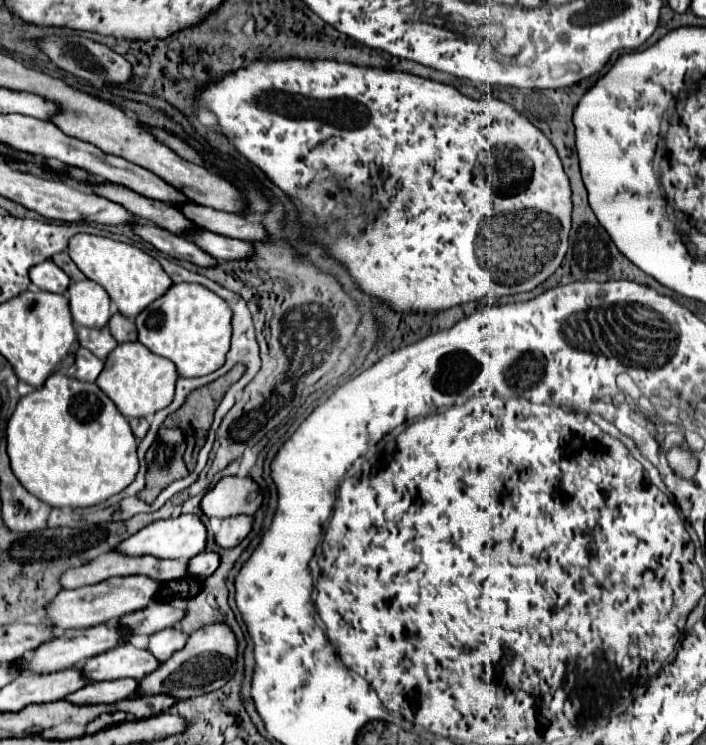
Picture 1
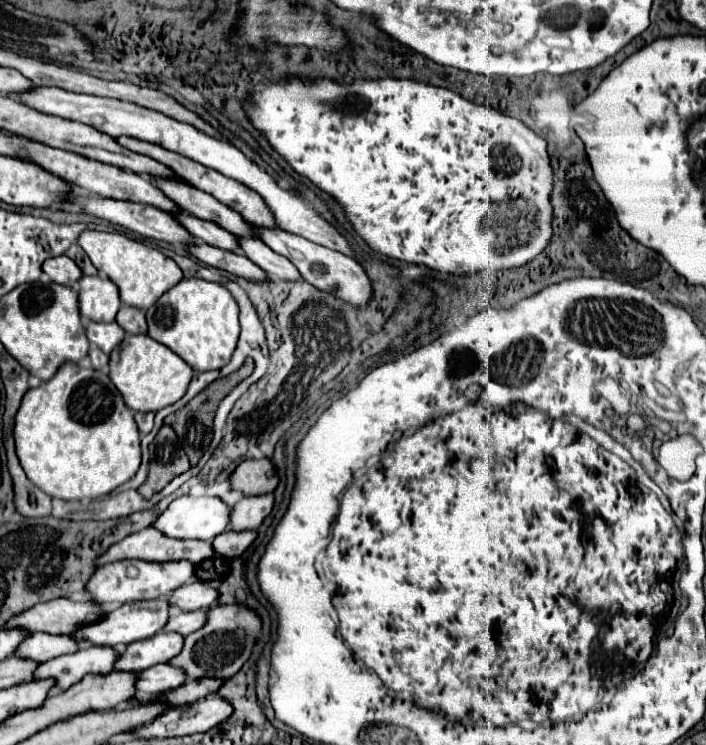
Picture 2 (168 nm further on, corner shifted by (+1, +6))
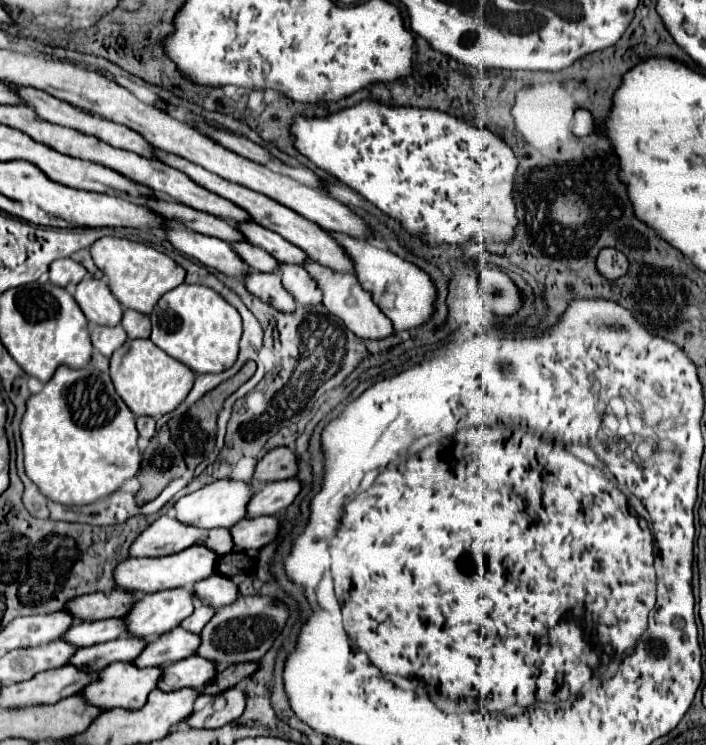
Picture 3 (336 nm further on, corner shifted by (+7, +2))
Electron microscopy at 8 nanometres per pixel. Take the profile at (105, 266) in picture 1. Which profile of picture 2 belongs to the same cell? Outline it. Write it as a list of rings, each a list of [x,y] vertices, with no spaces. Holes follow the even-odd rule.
[[[84,230],[78,236],[78,246],[86,252],[96,270],[100,274],[106,274],[118,286],[120,300],[126,306],[148,310],[160,298],[160,294],[170,290],[182,278],[182,270],[172,258],[166,258],[162,252],[122,234]]]

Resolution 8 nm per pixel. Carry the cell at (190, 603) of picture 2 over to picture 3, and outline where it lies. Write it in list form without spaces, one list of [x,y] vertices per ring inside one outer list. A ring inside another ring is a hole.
[[[216,572],[214,576],[200,580],[194,586],[194,594],[200,596],[204,604],[222,608],[222,606],[232,604],[238,598],[238,584],[234,584],[230,578]]]

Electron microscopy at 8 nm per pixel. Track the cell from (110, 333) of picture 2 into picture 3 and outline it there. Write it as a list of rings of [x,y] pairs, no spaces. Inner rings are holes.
[[[92,326],[92,344],[94,344],[96,350],[100,350],[108,358],[126,340],[128,340],[128,334],[126,334],[126,330],[122,326],[114,326],[114,328],[98,328],[98,326]]]

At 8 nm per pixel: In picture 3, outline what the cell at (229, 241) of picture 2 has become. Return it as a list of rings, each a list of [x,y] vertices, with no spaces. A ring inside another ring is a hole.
[[[246,242],[246,244],[234,244],[234,248],[238,248],[242,260],[246,260],[246,264],[250,264],[250,268],[256,272],[278,272],[280,268],[280,262],[260,246]]]

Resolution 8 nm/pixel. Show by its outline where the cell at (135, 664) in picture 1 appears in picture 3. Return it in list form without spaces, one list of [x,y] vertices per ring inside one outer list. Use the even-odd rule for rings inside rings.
[[[174,628],[160,638],[148,642],[146,650],[134,660],[140,668],[142,666],[166,666],[188,656],[194,656],[202,638],[200,634],[188,632],[184,628]]]

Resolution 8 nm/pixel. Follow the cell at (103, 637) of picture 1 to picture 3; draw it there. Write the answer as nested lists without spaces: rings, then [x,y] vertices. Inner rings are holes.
[[[170,588],[144,594],[126,614],[128,632],[140,638],[156,638],[180,626],[194,612],[194,592],[186,588]]]

